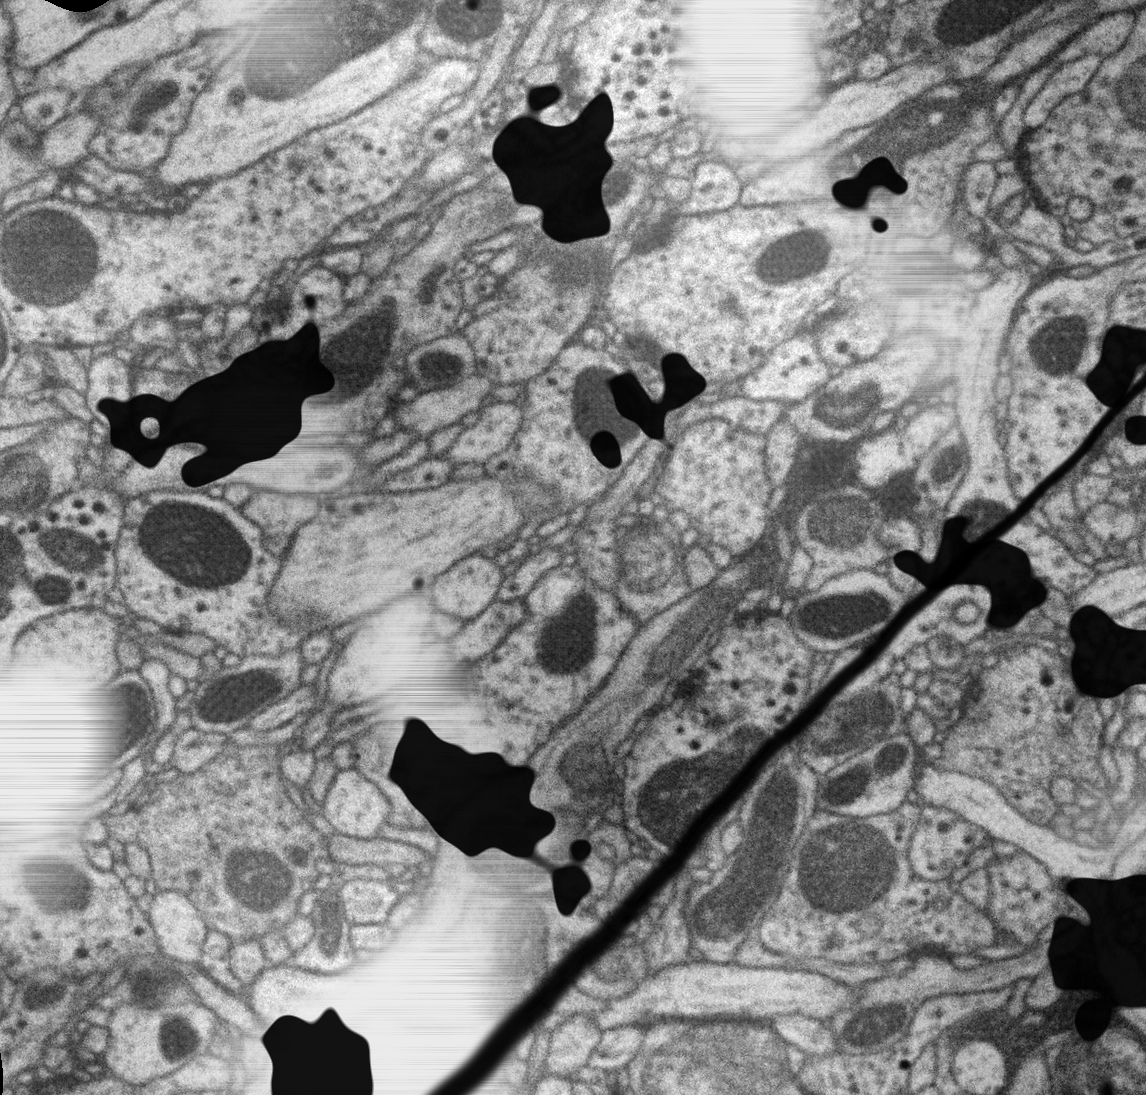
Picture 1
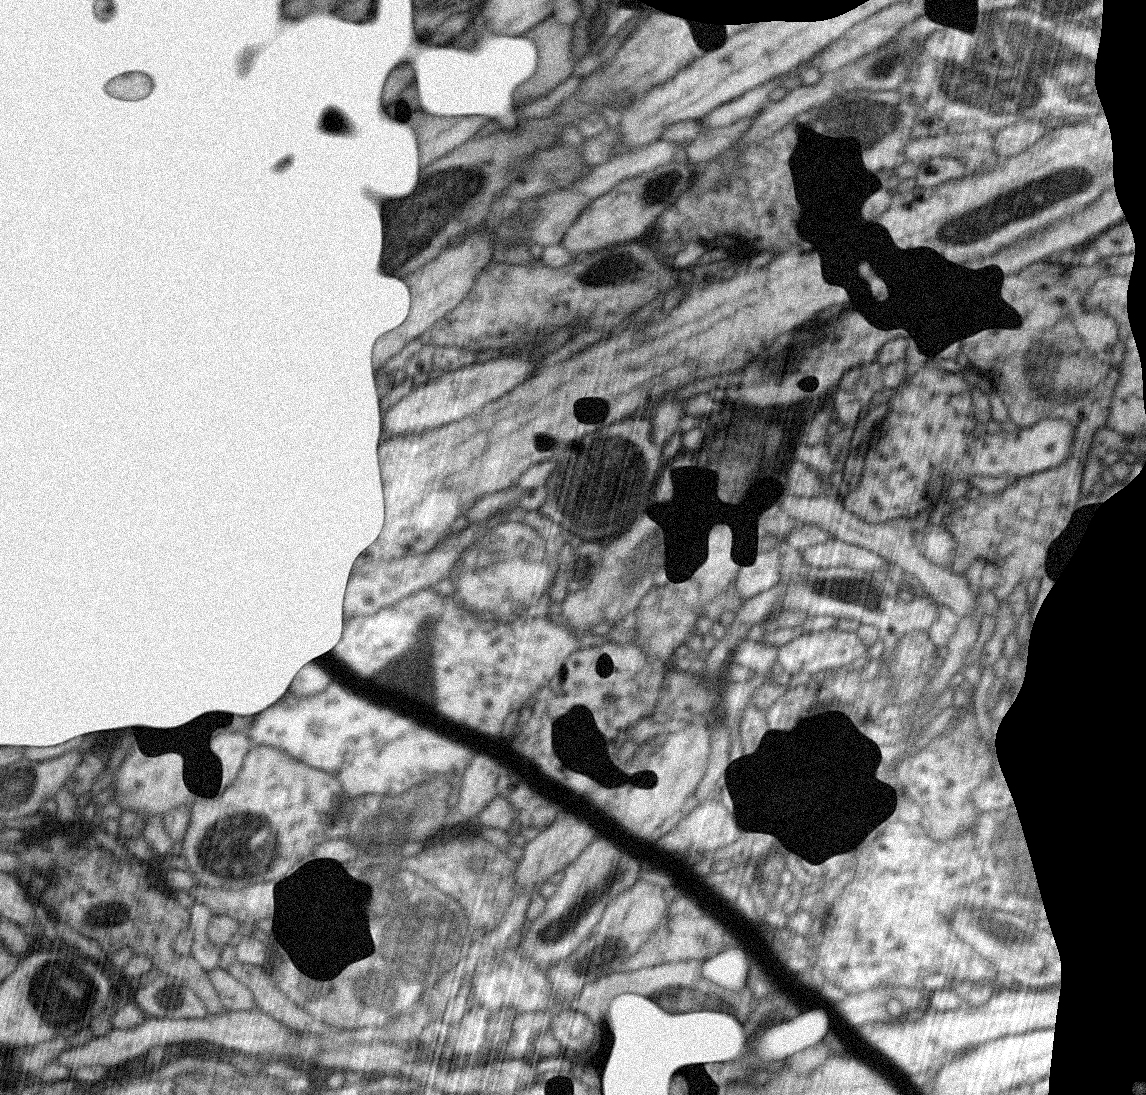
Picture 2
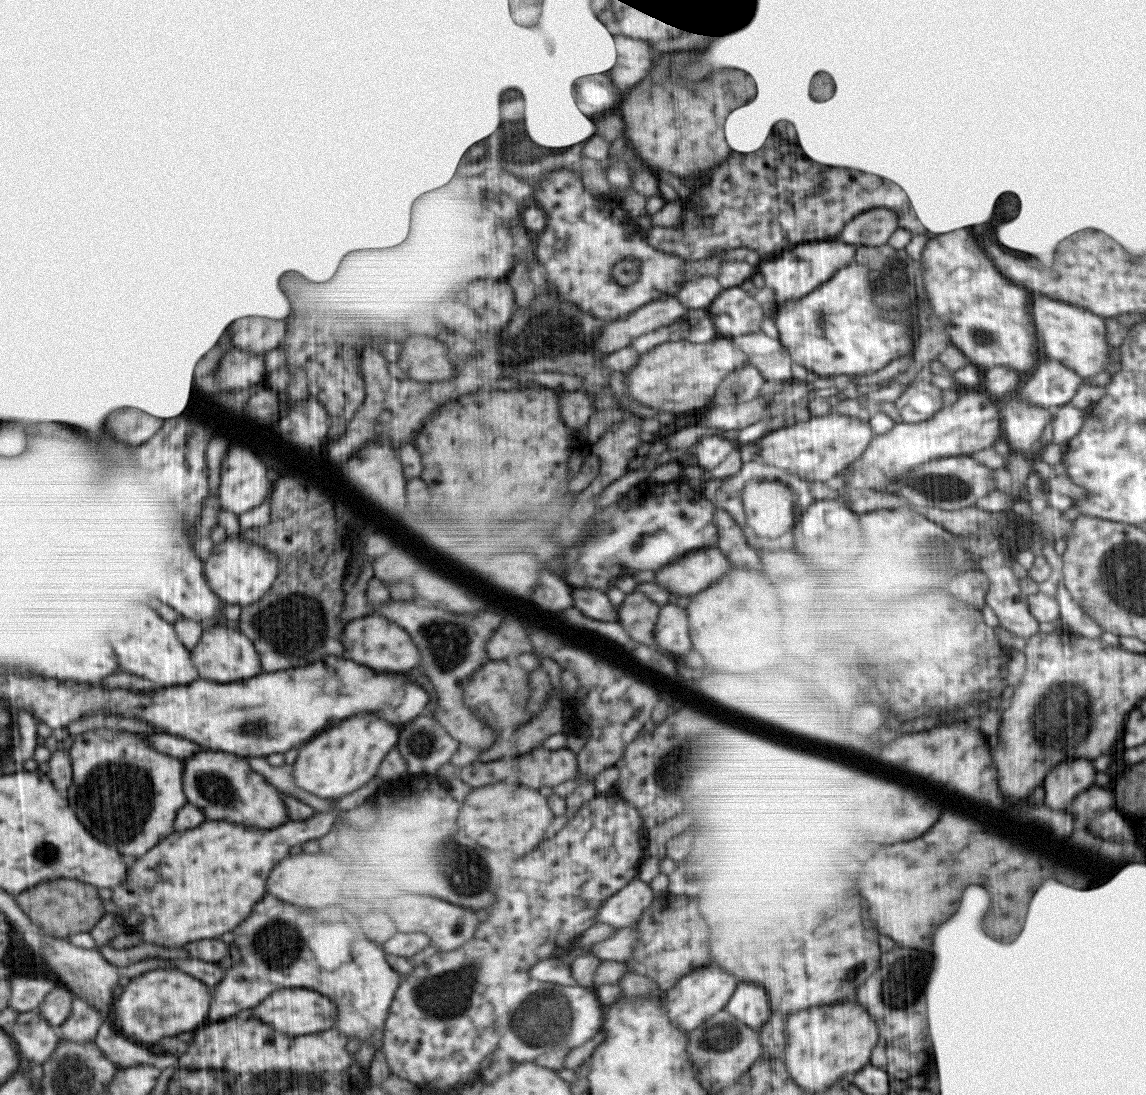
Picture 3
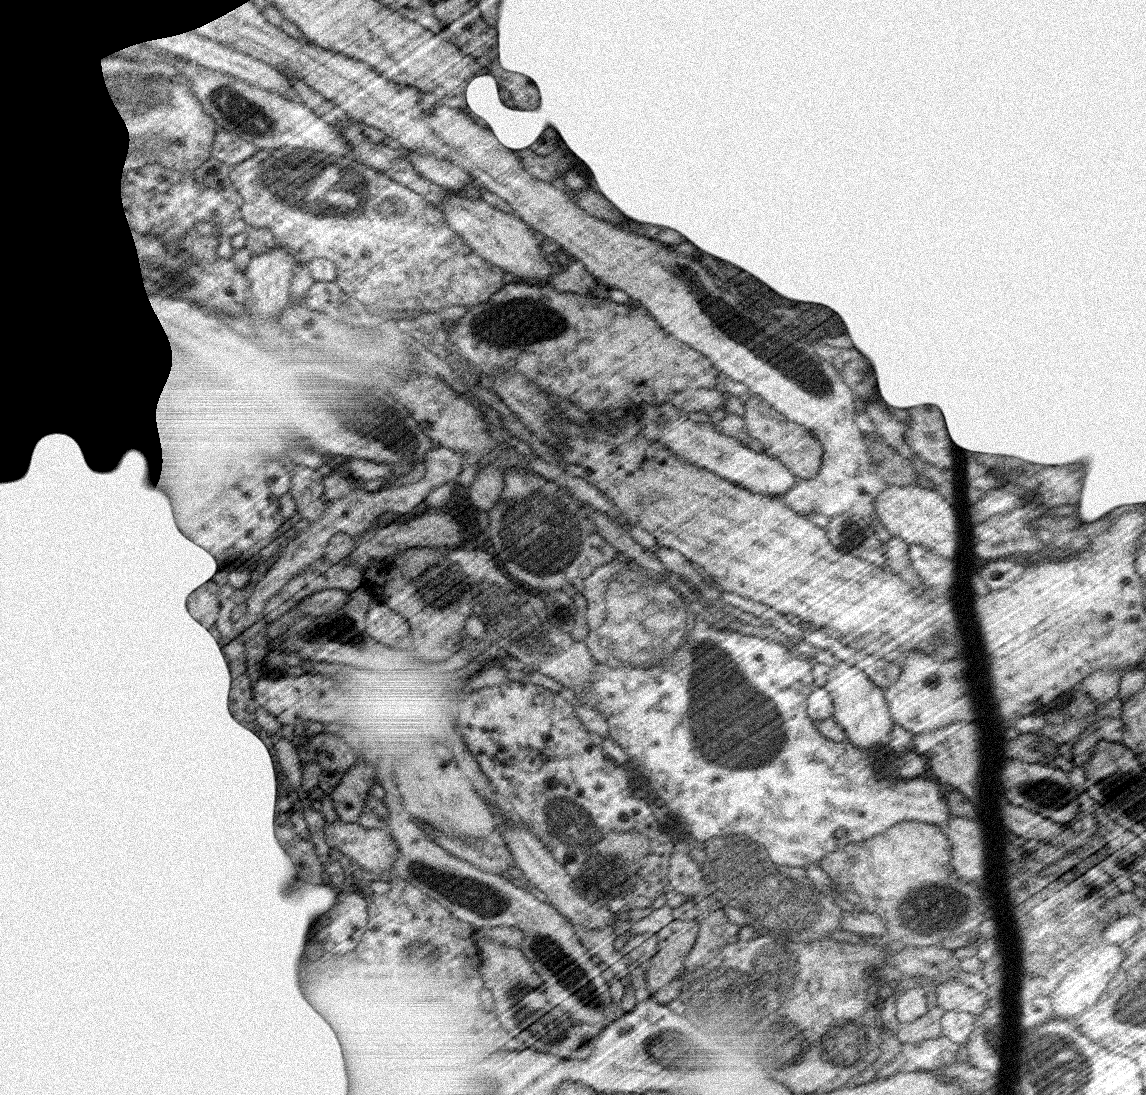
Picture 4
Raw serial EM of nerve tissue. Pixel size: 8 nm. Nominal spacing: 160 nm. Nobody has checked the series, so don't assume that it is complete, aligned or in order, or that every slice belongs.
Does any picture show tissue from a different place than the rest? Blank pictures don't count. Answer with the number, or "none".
3

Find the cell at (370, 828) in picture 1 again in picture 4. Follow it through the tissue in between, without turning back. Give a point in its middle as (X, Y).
(973, 851)

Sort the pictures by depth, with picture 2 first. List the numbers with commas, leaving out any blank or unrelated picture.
2, 4, 1

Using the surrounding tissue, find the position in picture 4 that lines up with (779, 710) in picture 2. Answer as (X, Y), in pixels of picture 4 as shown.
(353, 751)

